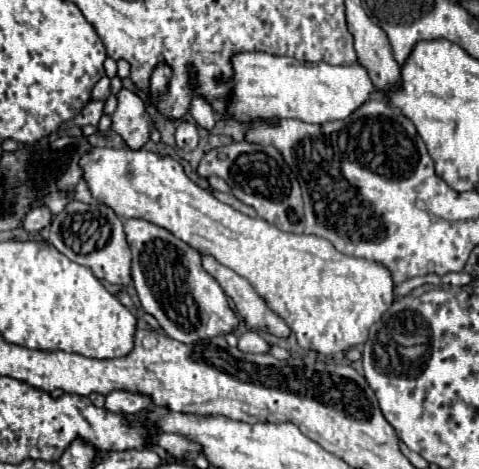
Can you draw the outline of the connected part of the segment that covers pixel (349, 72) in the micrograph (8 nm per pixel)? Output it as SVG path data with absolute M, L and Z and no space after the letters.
M245 52L233 58L233 66L237 86L229 112L239 122L249 122L249 118L257 116L297 118L313 124L345 120L375 92L375 86L361 64L331 66L325 62L299 62L287 56Z

